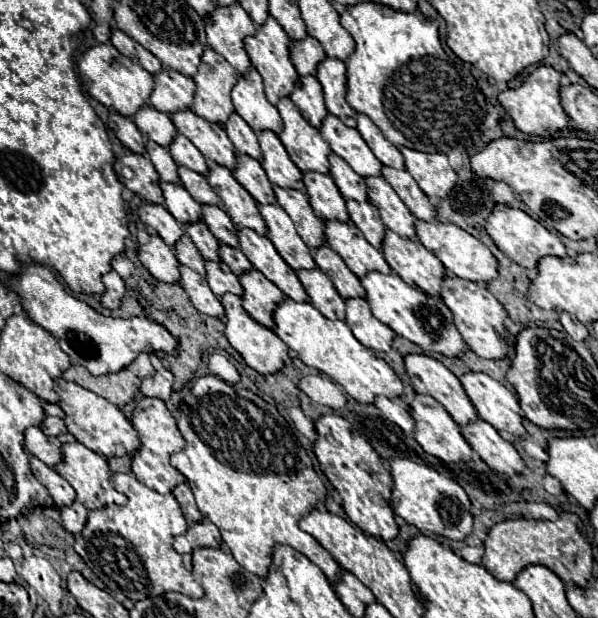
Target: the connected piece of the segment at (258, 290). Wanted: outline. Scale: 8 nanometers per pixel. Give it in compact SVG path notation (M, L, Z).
M256 269L240 275L240 283L244 287L244 309L248 315L260 325L274 329L276 325L272 315L276 307L286 299L286 295Z

